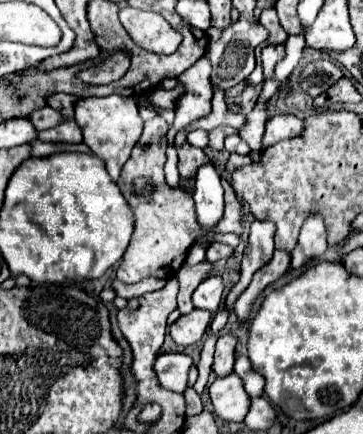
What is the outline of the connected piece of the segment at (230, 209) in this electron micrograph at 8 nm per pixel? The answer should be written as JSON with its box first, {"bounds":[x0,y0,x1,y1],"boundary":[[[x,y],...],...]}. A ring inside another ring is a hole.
{"bounds":[217,178,243,234],"boundary":[[[227,178],[221,180],[223,188],[225,188],[225,214],[221,218],[221,222],[217,224],[217,232],[235,232],[241,234],[243,232],[243,206],[241,202],[237,204],[237,196],[229,184]]]}

